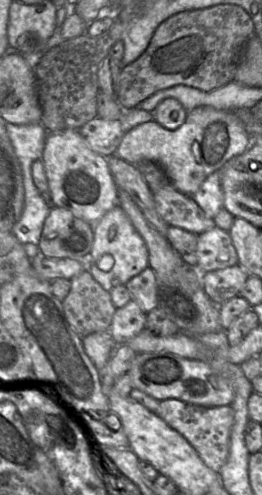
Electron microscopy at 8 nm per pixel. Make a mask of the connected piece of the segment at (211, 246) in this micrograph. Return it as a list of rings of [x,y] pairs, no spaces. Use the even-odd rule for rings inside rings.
[[[214,227],[198,235],[197,265],[200,273],[238,264],[238,256],[229,232]]]

